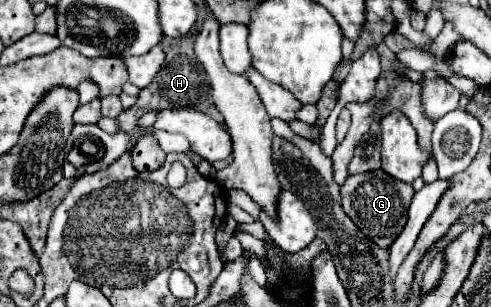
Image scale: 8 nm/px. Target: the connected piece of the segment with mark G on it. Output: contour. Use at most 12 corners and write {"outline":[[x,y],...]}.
{"outline":[[385,171],[349,175],[343,209],[379,247],[407,223],[413,187]]}

